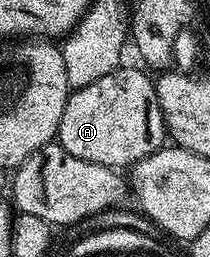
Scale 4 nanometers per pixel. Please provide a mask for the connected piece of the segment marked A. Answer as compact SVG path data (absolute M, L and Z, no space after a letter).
M118 66L111 74L103 74L103 78L70 91L56 135L67 154L75 154L83 162L125 170L158 152L166 143L165 119L159 110L156 83L148 71L125 67Z

